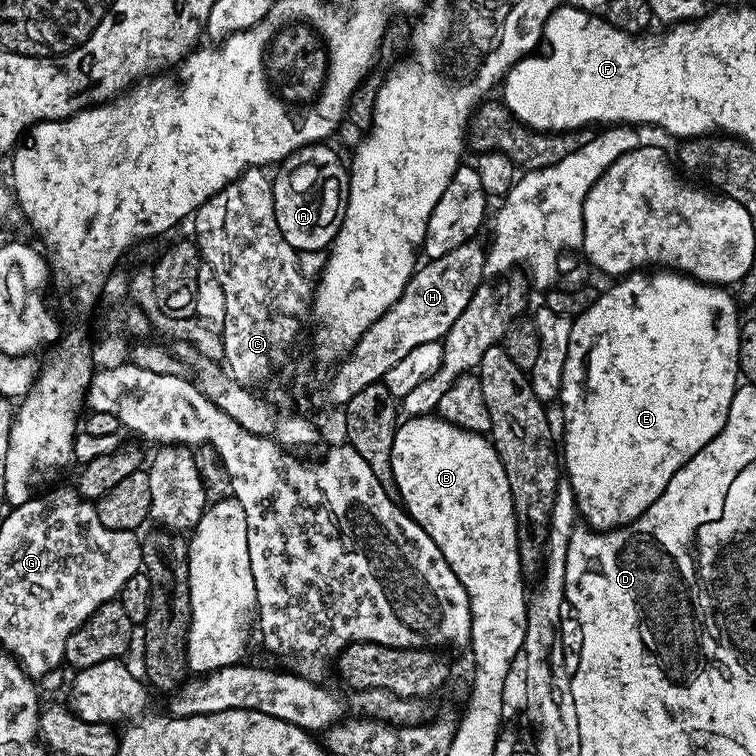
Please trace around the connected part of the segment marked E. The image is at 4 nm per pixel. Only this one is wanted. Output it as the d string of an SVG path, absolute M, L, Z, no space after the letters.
M637 270L617 279L612 289L601 291L594 306L590 306L580 316L572 320L570 330L570 346L566 354L566 366L562 370L562 386L558 404L564 407L564 444L562 440L562 468L566 473L566 482L574 490L576 507L583 523L593 530L611 530L621 528L637 520L666 490L670 478L706 442L710 442L726 426L726 418L730 414L730 402L734 402L734 394L738 387L740 370L740 325L742 315L736 309L738 300L732 296L727 287L714 284L703 284L701 280L693 280L675 270Z

